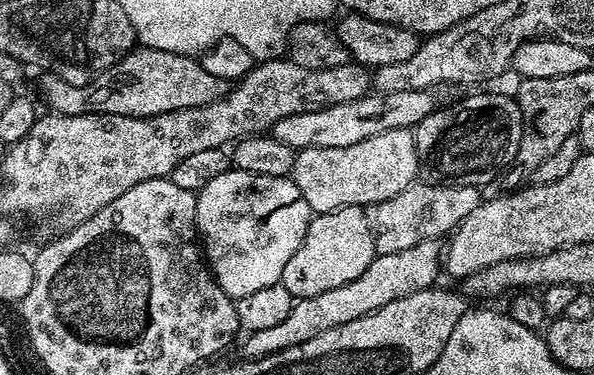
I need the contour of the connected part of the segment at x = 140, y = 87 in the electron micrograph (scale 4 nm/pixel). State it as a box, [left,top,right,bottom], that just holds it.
[40,45,228,117]

